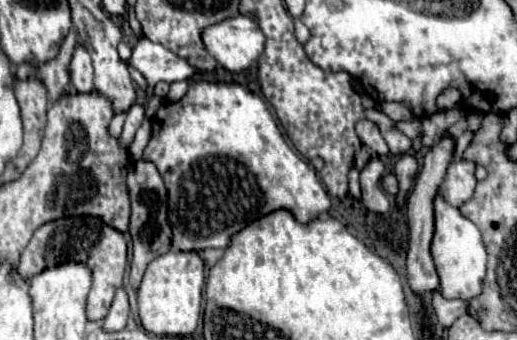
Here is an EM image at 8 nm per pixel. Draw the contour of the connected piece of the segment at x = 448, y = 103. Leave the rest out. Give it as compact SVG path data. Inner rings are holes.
M448 87L440 93L438 101L436 101L436 107L438 107L438 113L446 113L450 109L456 109L460 107L460 101L462 101L462 95L460 95L460 89L456 87Z

